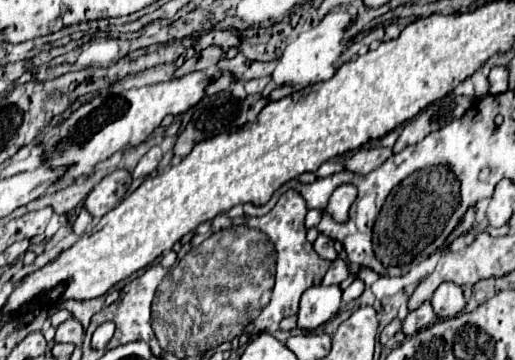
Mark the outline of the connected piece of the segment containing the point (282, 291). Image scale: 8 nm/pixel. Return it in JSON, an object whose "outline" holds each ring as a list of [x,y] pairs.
{"outline":[[[288,189],[276,203],[276,207],[262,217],[248,217],[248,227],[256,227],[260,231],[264,231],[278,253],[276,259],[276,285],[272,291],[272,301],[262,309],[262,313],[252,321],[252,325],[248,327],[252,333],[260,333],[270,329],[272,325],[280,323],[284,317],[288,315],[296,315],[298,313],[298,301],[302,297],[302,293],[312,287],[312,285],[320,285],[324,273],[330,267],[330,261],[322,259],[314,249],[312,243],[308,243],[306,239],[306,227],[304,227],[304,217],[306,217],[306,203],[302,199],[300,193],[296,193],[294,189]]]}

